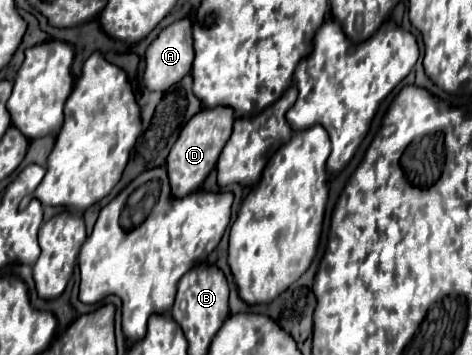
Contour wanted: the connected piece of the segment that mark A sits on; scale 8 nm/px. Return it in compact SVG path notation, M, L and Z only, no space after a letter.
M179 19L165 27L159 37L147 47L145 53L145 85L149 91L163 91L169 89L171 85L179 83L193 65L193 37L191 37L191 21L189 19Z

